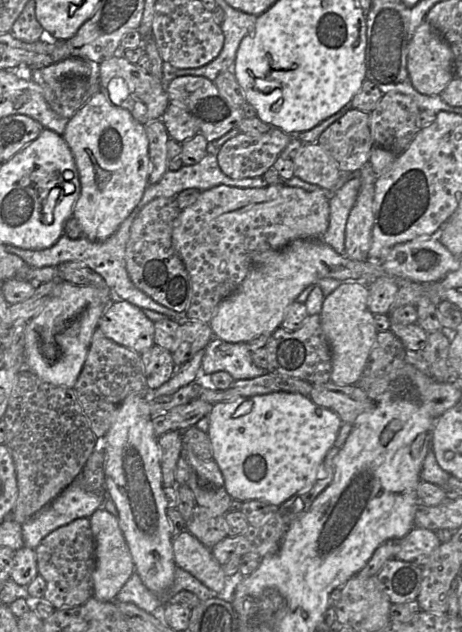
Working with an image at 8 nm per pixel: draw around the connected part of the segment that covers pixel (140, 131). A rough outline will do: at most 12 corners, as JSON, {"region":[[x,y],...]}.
{"region":[[98,92],[62,137],[104,241],[149,185],[145,125]]}

